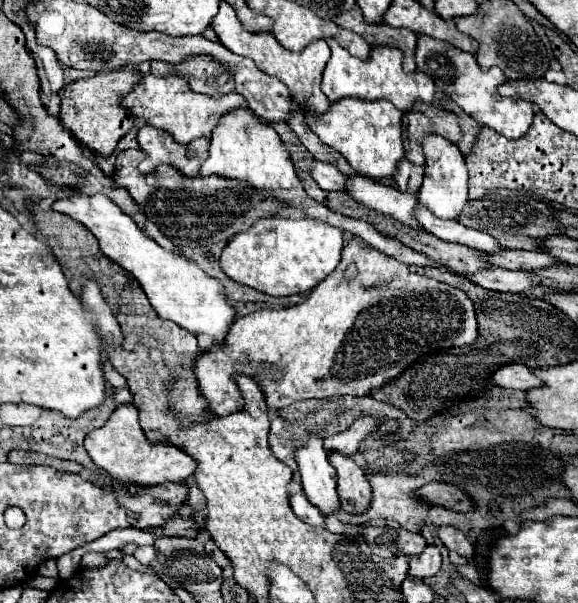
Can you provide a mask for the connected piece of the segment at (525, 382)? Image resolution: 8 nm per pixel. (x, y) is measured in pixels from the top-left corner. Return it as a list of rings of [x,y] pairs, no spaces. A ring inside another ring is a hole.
[[[510,363],[510,365],[496,369],[496,373],[492,375],[492,381],[496,381],[498,387],[522,389],[522,391],[540,385],[540,381],[534,377],[532,369],[528,369],[526,365],[520,365],[520,363]]]

